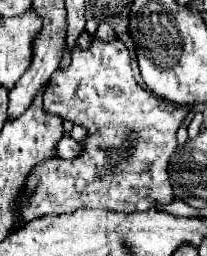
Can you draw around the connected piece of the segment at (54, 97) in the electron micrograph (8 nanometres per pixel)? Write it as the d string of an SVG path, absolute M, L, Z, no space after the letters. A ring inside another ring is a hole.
M94 38L86 50L74 48L70 66L58 68L44 90L44 110L86 126L90 136L78 160L56 158L34 168L20 210L24 222L46 214L70 214L84 207L133 213L155 208L156 202L172 202L168 160L178 146L176 130L188 108L178 108L178 104L156 98L150 90L138 86L128 48L120 38L112 42ZM72 162L90 164L82 164L76 172Z

